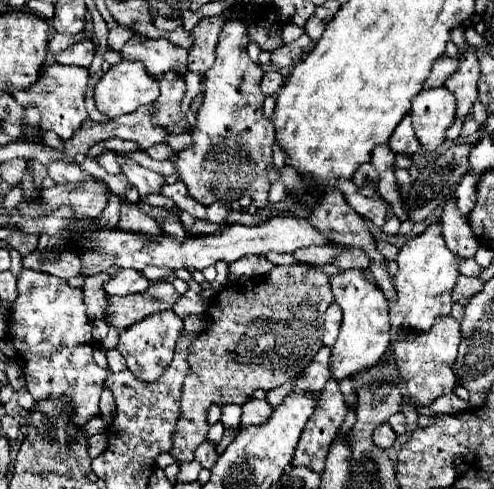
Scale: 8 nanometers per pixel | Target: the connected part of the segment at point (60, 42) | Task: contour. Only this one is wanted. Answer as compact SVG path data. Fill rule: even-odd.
M82 30L82 32L74 34L74 36L68 36L68 34L60 34L60 32L56 32L56 34L52 36L52 40L48 42L46 66L54 64L54 54L58 54L60 50L66 50L70 44L76 44L76 42L80 42L80 40L84 40L84 38L86 38L86 30Z

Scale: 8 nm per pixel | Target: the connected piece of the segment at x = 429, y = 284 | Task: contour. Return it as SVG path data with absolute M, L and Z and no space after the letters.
M442 220L432 222L424 234L412 238L400 248L398 254L398 274L394 276L394 286L398 292L398 302L390 304L390 326L392 326L392 340L396 338L396 330L400 326L412 330L430 330L436 316L450 314L452 306L452 288L460 276L460 262L464 258L450 252L442 236Z

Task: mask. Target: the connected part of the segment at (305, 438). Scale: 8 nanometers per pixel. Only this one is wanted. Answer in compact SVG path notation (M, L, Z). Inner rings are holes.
M328 380L322 394L318 394L318 404L314 408L314 414L304 426L292 464L308 466L316 472L322 472L328 446L338 434L338 428L342 426L344 416L346 416L344 396L338 384L334 384L334 380Z

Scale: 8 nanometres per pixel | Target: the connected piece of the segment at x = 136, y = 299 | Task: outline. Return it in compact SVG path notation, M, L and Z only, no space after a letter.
M154 282L144 294L126 296L106 294L104 320L110 322L116 330L124 330L154 312L172 308L178 302L178 298L180 294L170 282Z

